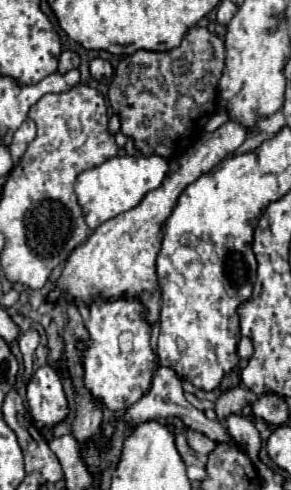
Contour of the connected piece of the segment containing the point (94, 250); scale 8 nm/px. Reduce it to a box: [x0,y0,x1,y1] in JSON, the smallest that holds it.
[47,121,245,327]

